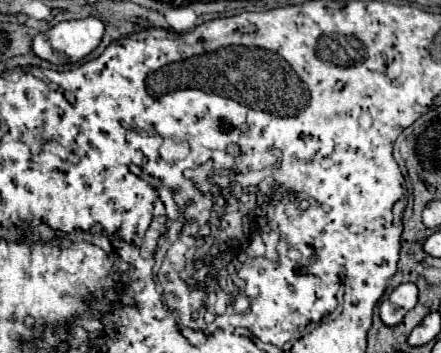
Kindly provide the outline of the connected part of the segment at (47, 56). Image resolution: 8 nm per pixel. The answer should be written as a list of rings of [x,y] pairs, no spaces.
[[[98,18],[60,22],[32,40],[32,52],[52,64],[78,62],[88,56],[102,40],[104,24]]]

